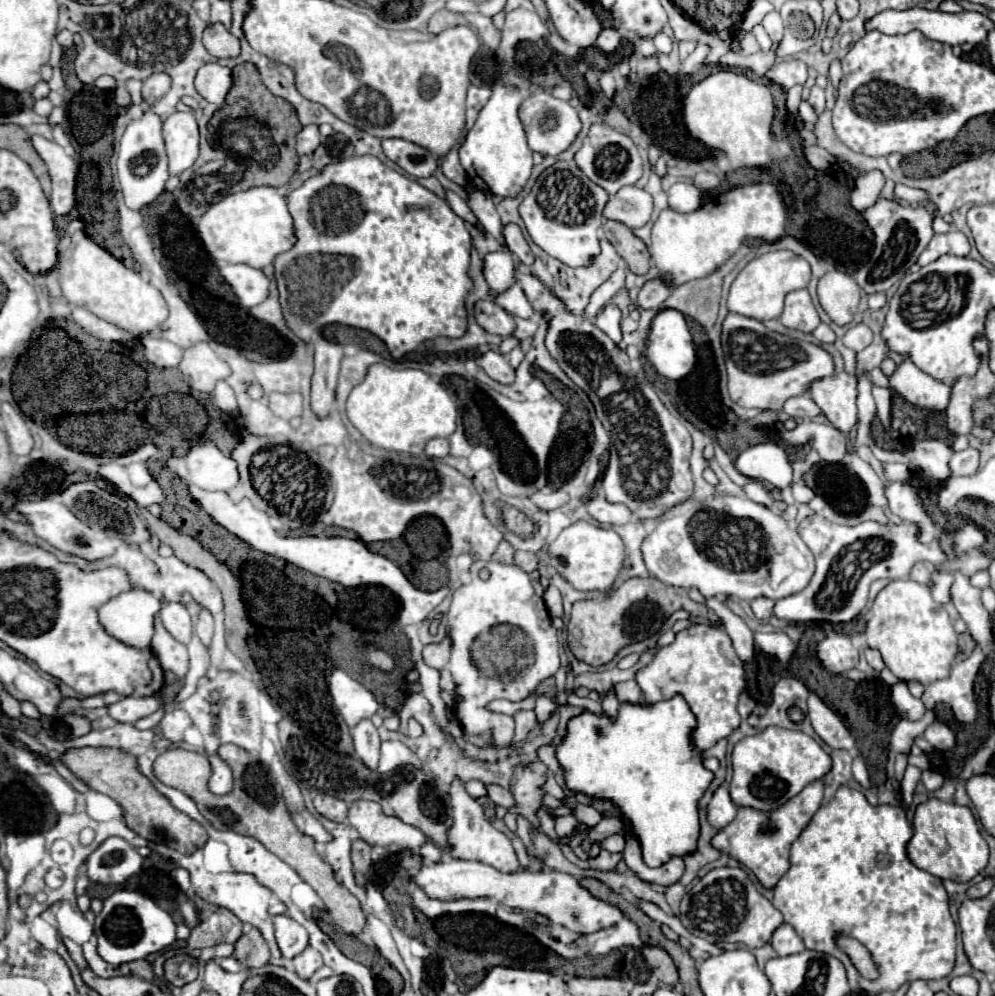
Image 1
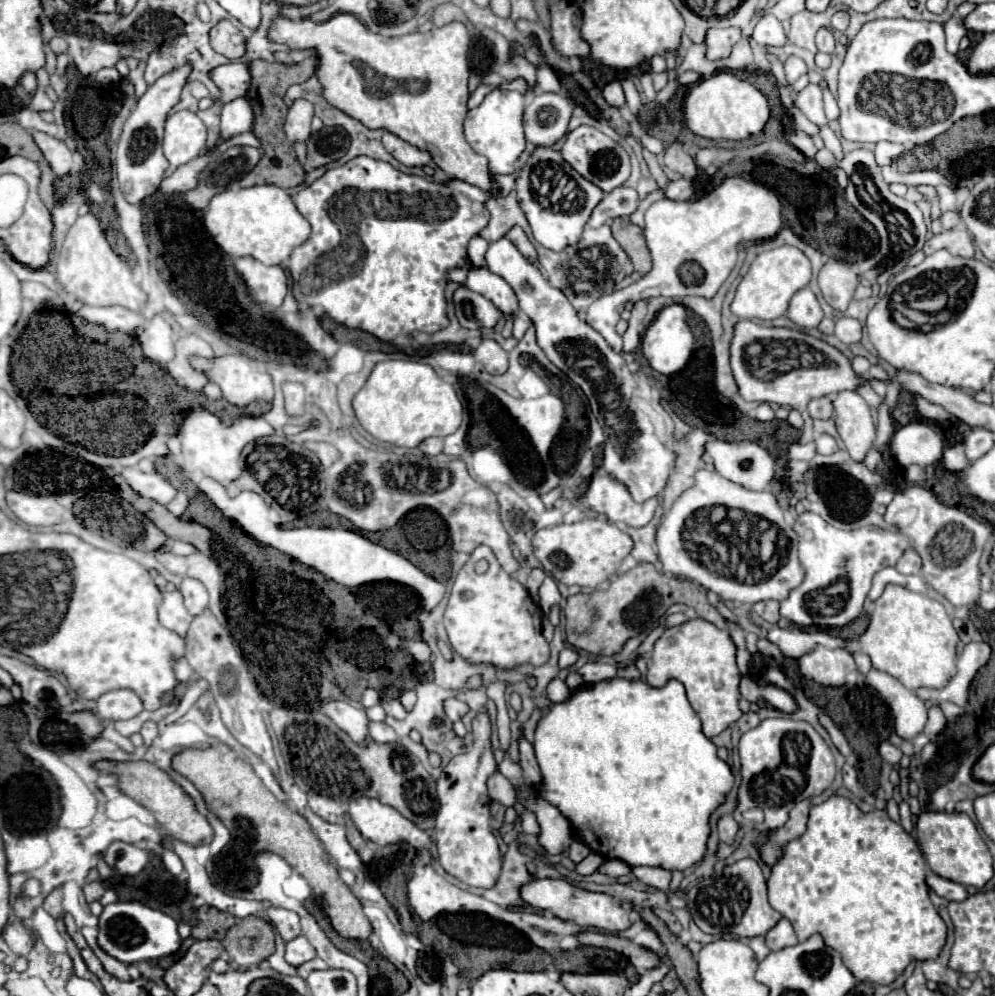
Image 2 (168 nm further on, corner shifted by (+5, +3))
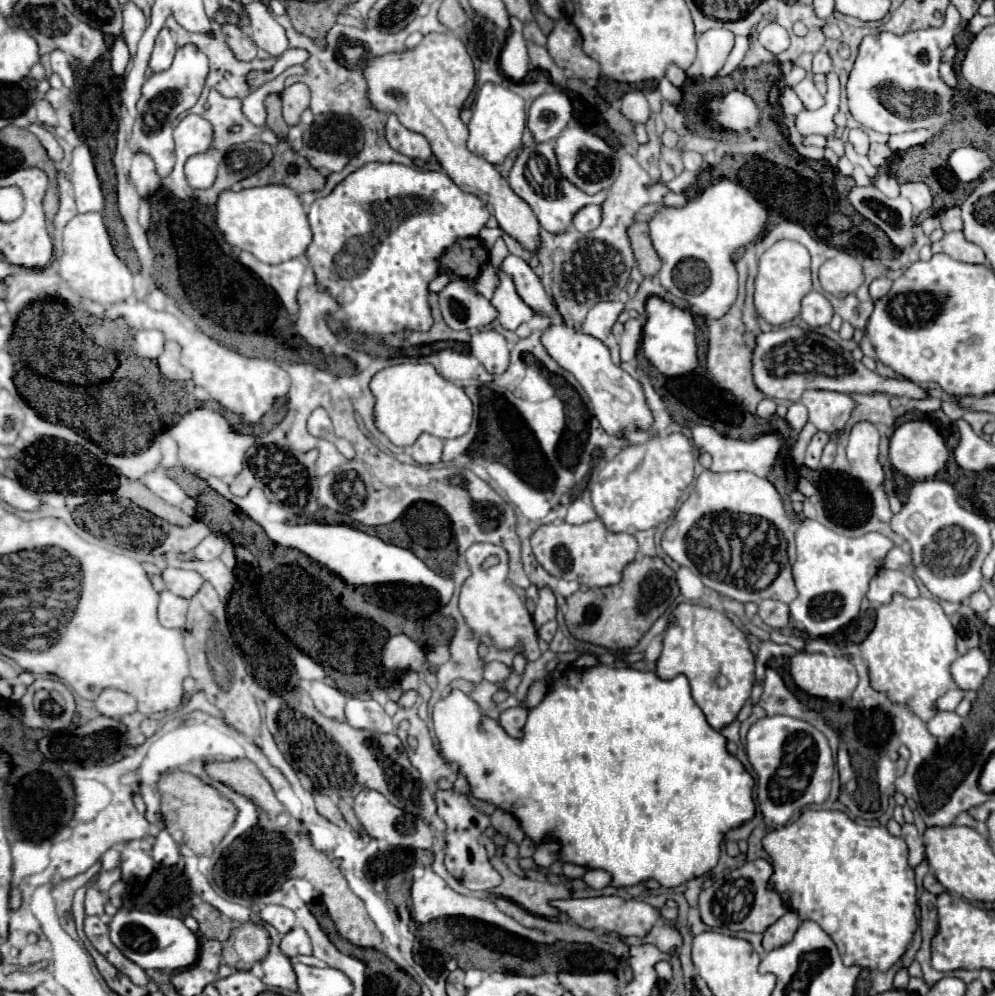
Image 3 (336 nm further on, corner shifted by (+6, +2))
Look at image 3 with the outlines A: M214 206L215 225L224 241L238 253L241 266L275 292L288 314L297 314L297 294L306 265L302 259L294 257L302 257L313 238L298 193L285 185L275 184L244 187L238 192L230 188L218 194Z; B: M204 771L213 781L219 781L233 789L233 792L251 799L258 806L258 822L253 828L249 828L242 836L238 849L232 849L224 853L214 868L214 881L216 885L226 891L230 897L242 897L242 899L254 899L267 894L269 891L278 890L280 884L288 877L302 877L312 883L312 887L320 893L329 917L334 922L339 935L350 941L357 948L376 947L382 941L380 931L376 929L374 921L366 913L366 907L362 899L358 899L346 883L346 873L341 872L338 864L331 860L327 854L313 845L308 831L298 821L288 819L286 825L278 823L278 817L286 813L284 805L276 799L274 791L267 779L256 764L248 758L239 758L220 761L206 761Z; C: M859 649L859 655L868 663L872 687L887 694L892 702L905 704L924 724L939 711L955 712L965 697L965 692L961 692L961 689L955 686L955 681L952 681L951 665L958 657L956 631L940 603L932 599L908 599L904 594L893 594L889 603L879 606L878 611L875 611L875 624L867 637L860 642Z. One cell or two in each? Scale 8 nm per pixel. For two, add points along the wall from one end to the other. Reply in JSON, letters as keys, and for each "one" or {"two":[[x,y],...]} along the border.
{"A":{"two":[[238,253],[240,251],[250,252],[258,259],[271,264],[293,259]]},"B":"one","C":{"two":[[955,687],[950,688],[934,702],[933,706],[937,711]]}}

